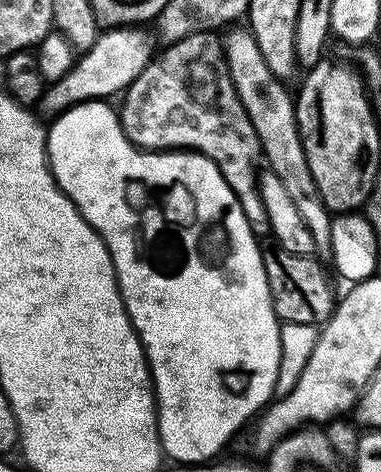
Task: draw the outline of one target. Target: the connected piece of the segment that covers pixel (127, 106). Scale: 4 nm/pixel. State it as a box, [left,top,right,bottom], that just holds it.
[120,31,269,229]

